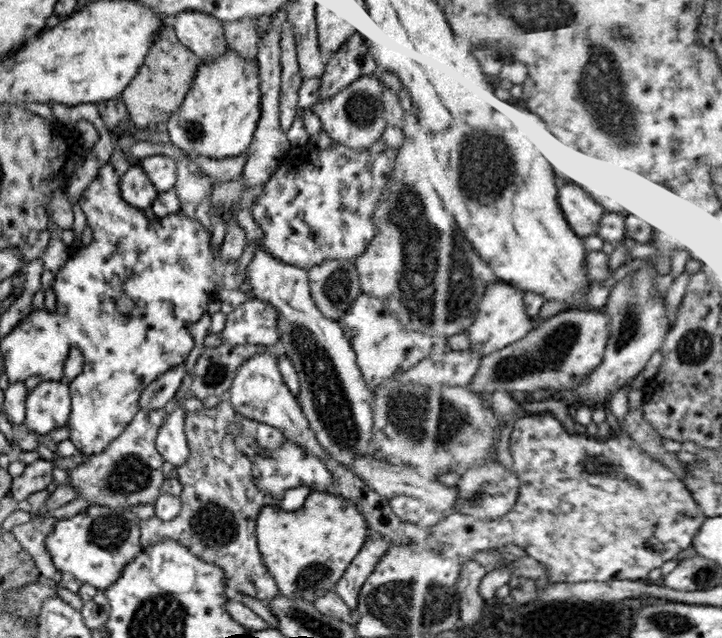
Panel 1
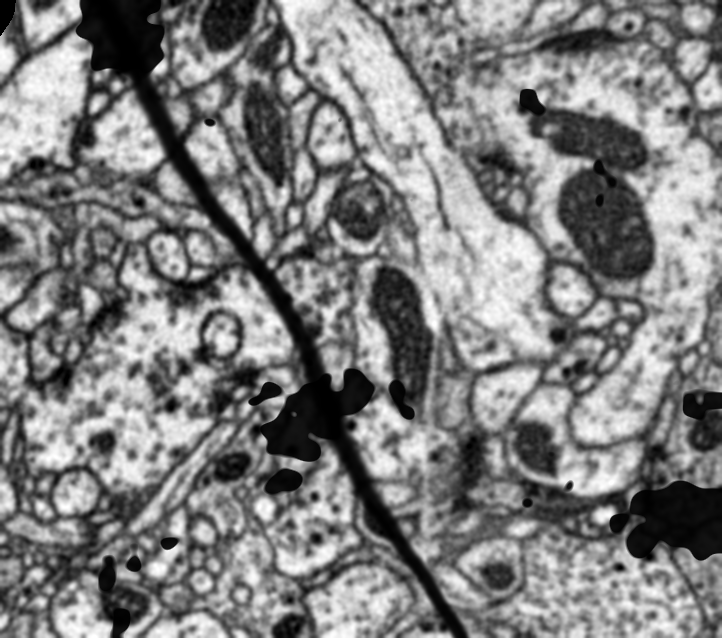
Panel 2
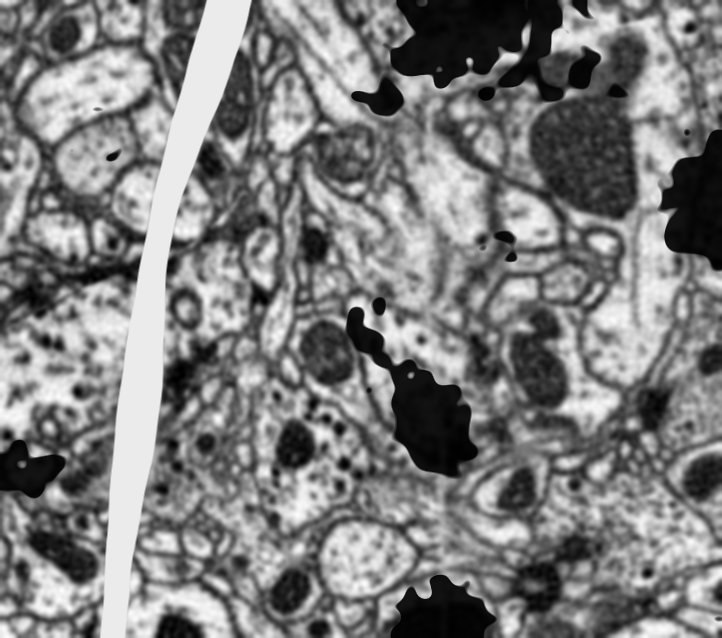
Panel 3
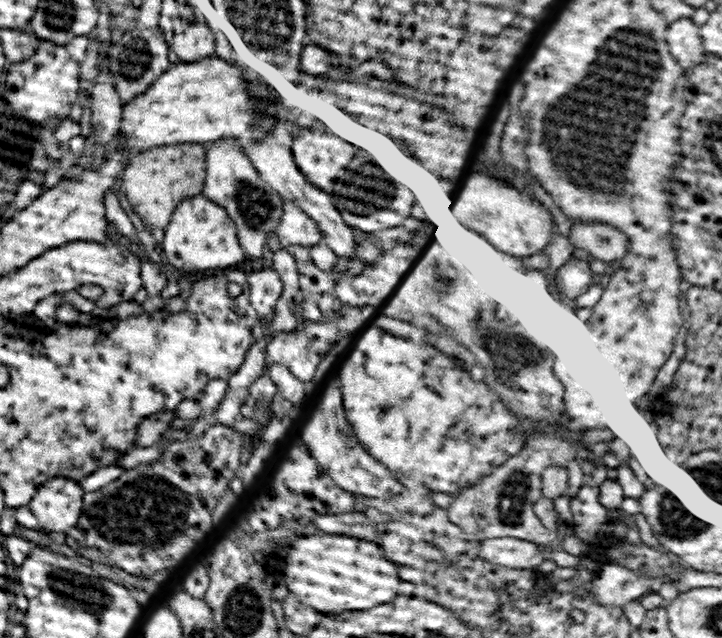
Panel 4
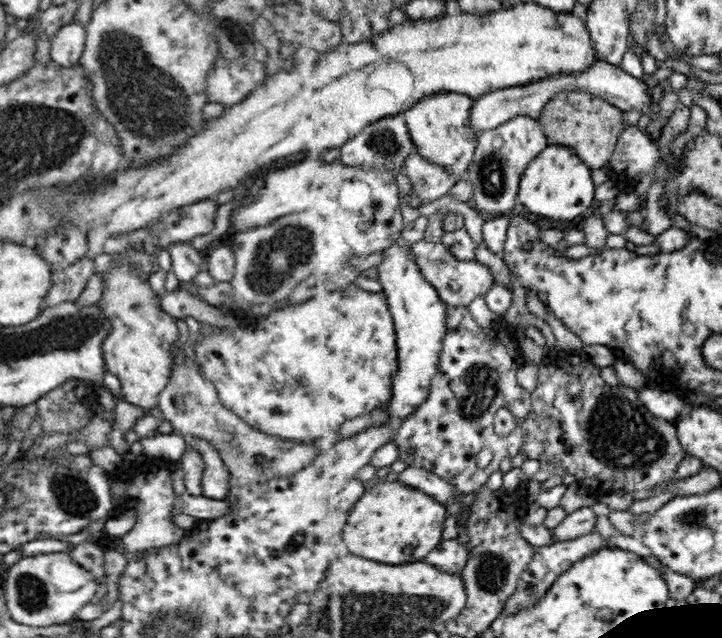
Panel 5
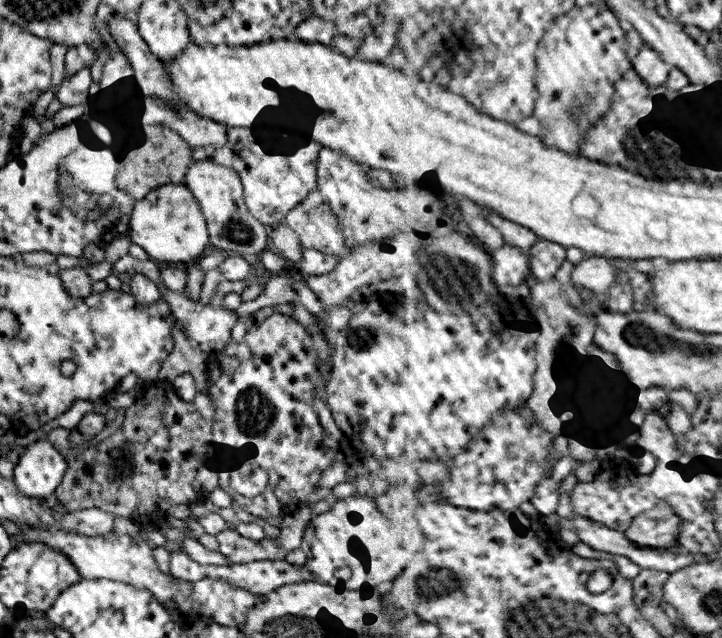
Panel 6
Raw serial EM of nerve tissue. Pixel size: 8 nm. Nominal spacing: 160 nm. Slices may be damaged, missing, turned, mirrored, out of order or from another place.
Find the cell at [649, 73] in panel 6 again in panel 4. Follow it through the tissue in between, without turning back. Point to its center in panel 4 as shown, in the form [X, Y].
[686, 41]

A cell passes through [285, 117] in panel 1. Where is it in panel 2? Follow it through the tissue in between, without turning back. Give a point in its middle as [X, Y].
[299, 112]

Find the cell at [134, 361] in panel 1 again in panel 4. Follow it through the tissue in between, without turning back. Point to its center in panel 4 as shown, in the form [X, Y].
[73, 391]

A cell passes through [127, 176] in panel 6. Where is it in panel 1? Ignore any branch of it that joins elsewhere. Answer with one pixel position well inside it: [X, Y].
[163, 79]

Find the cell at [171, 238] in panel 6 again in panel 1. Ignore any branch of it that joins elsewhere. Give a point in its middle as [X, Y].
[218, 116]

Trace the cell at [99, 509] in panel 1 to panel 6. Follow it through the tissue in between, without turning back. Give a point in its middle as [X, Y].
[32, 576]

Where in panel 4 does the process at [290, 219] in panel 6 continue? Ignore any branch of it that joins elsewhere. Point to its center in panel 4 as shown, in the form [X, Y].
[296, 229]

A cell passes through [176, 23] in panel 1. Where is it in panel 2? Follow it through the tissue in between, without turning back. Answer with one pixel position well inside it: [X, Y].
[205, 144]

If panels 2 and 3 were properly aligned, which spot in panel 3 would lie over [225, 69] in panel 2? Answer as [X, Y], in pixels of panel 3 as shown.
[148, 23]

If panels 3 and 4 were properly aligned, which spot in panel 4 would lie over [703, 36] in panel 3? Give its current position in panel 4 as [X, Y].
[707, 39]

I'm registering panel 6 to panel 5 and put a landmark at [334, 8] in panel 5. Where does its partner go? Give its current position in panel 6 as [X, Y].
[382, 31]

